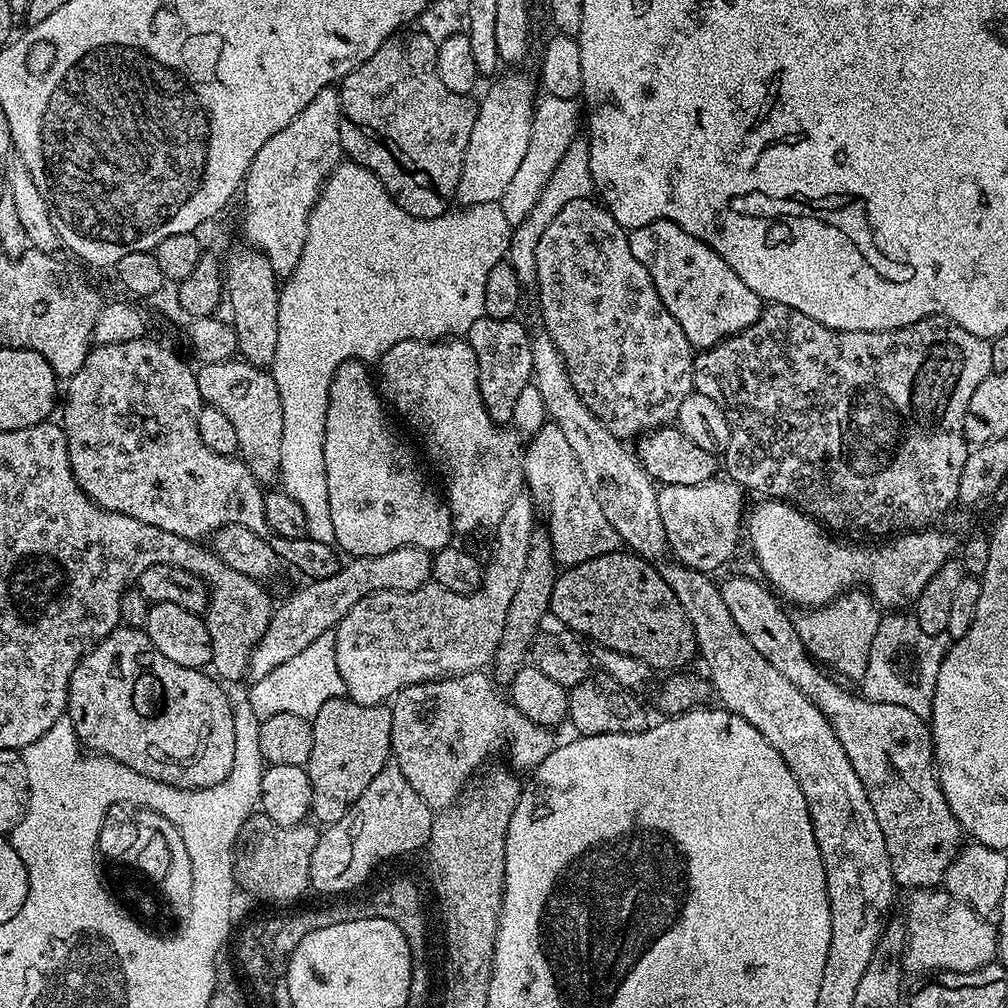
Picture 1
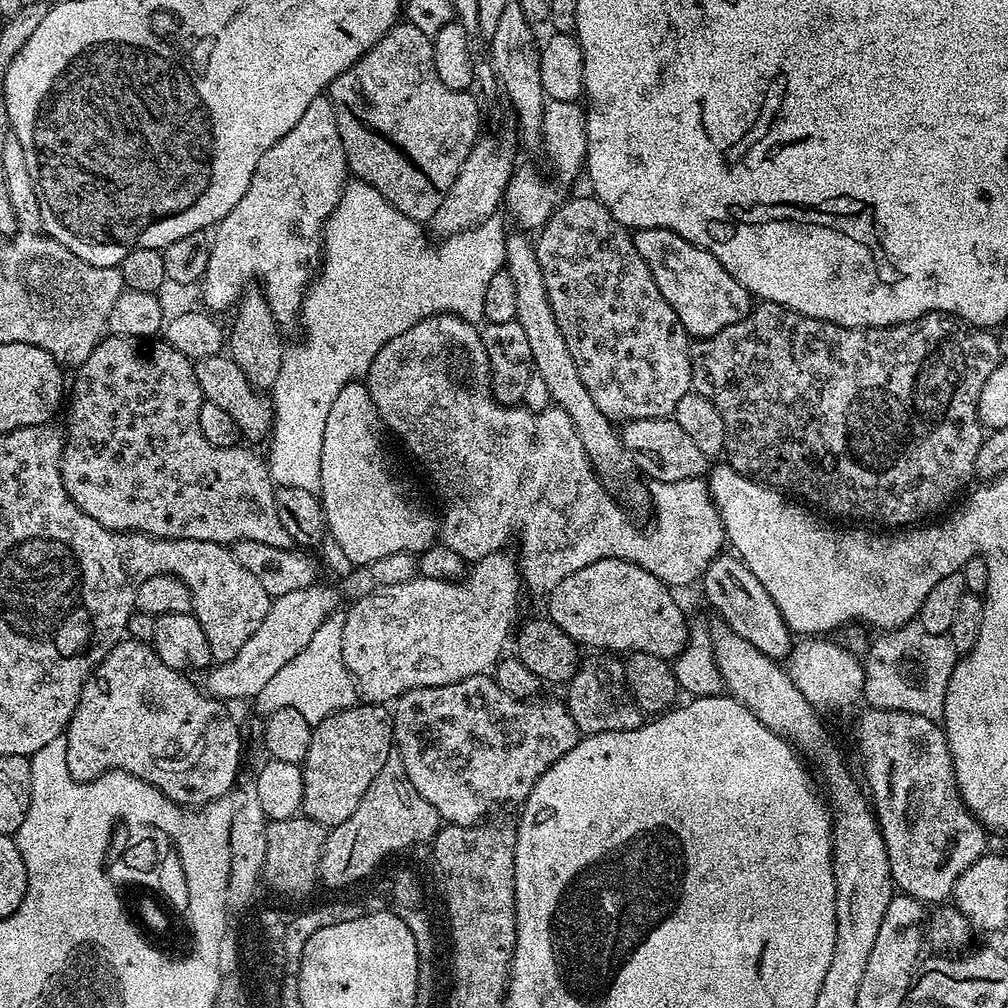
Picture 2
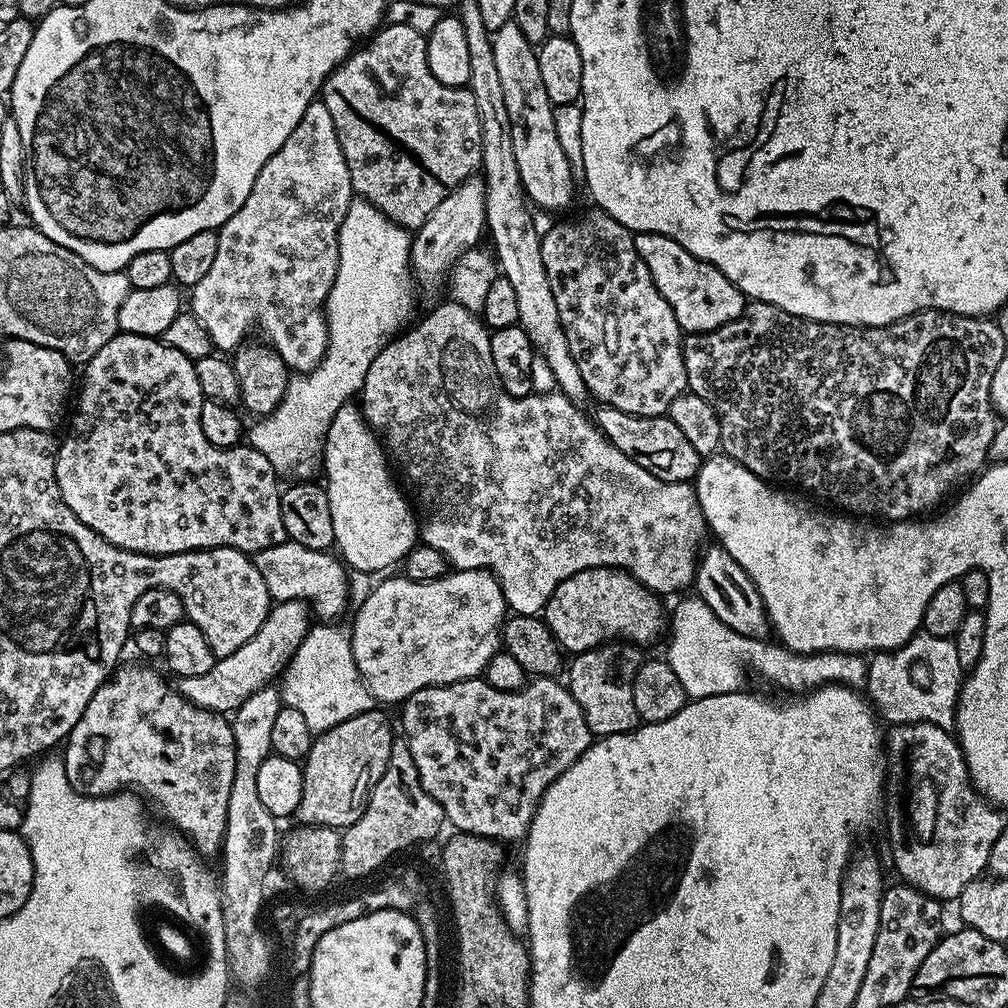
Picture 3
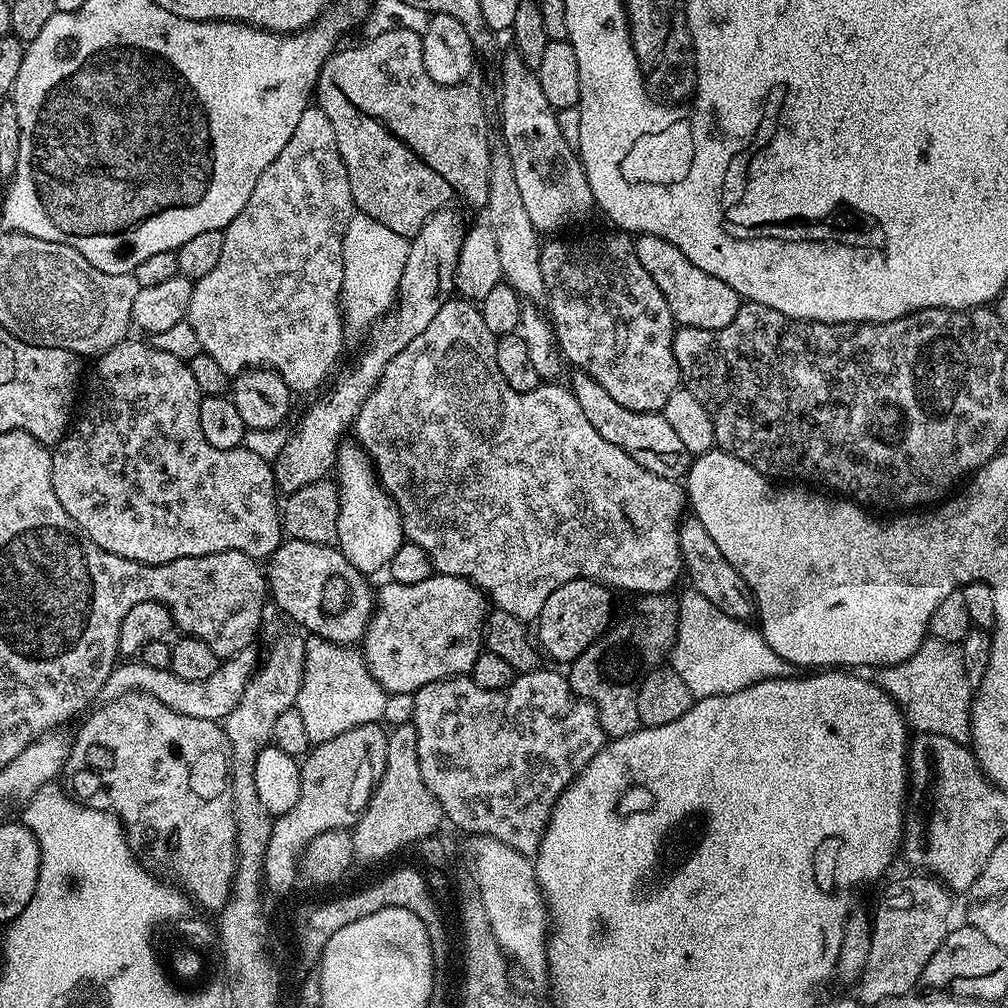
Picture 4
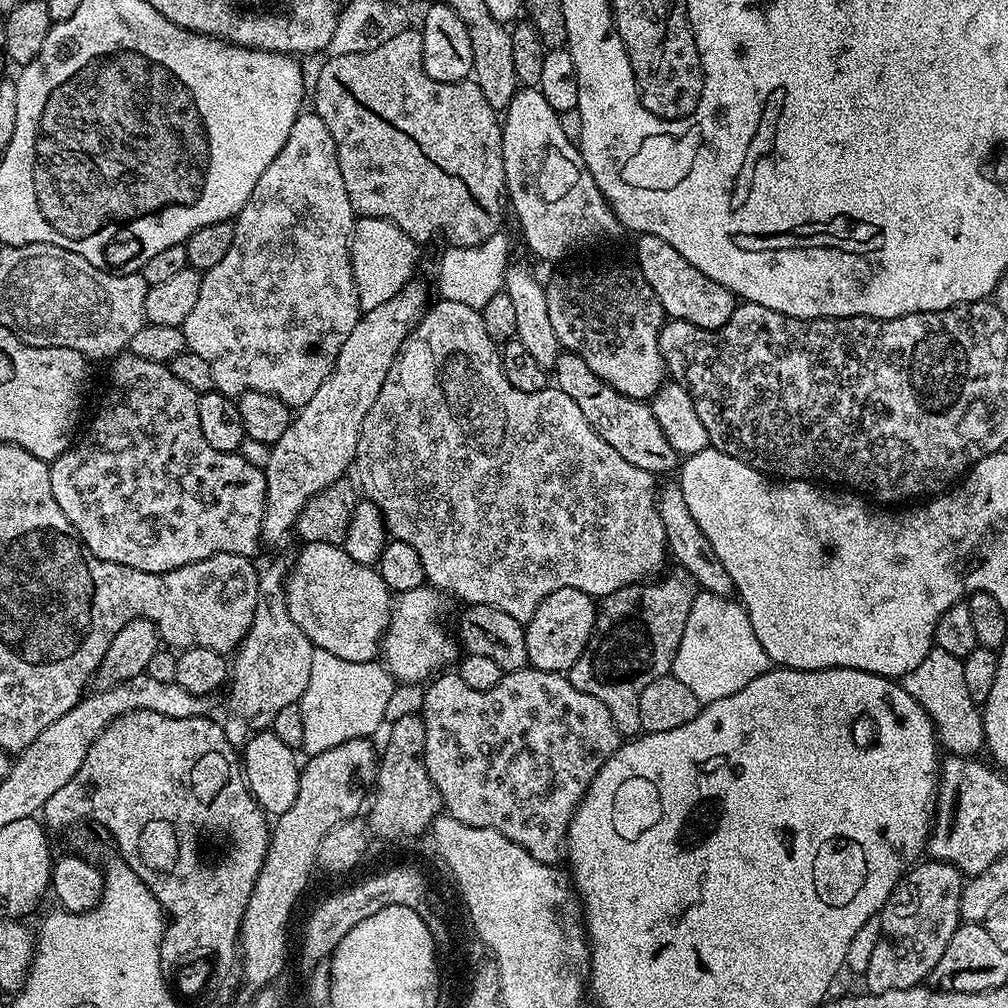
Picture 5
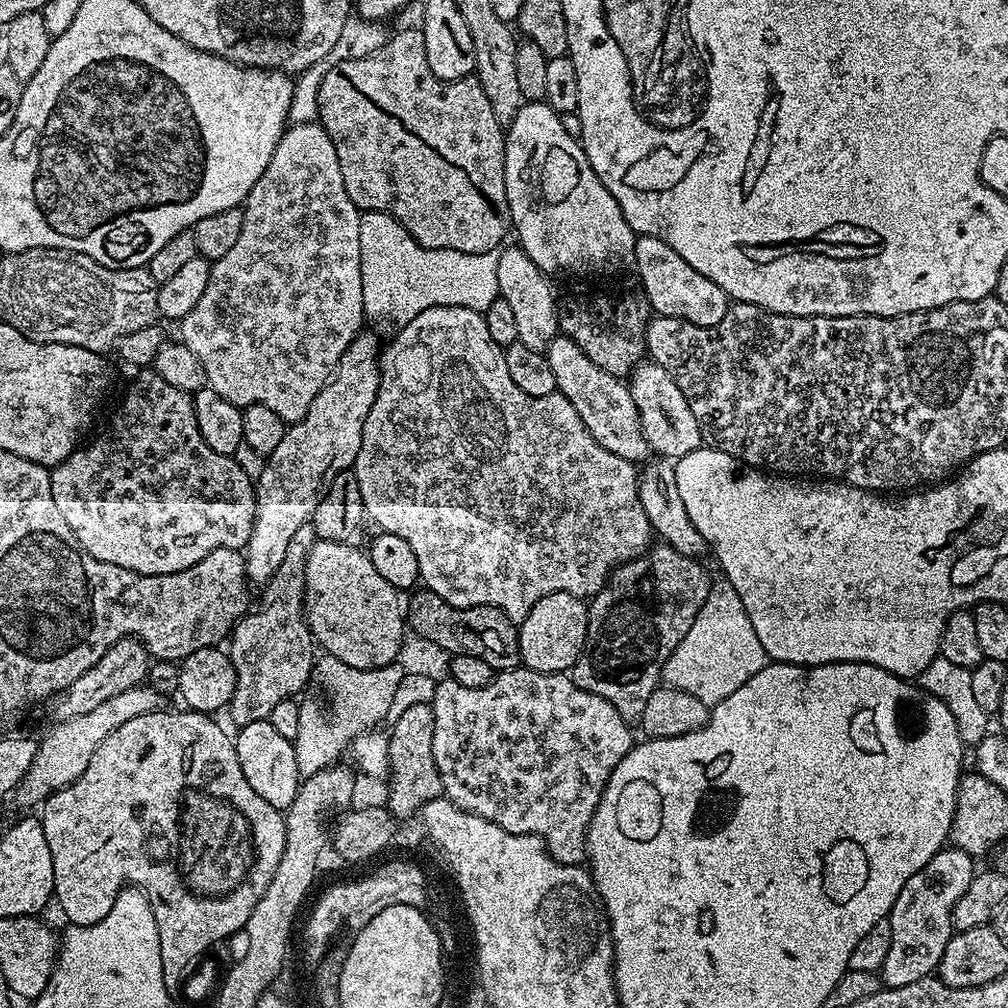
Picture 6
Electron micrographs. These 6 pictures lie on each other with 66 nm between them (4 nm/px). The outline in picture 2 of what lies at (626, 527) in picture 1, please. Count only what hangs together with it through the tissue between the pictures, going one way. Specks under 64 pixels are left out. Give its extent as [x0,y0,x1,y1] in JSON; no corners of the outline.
[504,230,636,479]

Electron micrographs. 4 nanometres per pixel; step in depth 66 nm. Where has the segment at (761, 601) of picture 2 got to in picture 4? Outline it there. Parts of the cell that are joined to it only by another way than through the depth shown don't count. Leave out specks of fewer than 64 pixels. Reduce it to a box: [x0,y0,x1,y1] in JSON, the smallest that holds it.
[678,514,756,621]

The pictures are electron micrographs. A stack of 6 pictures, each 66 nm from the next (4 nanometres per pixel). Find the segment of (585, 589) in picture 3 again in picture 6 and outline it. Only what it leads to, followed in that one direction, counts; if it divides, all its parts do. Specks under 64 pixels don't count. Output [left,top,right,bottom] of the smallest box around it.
[518,592,588,673]

